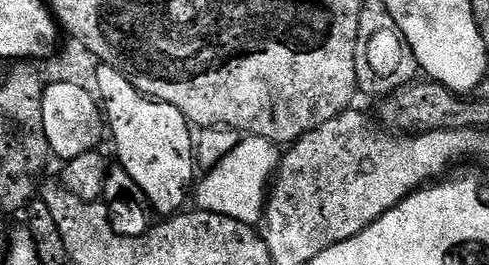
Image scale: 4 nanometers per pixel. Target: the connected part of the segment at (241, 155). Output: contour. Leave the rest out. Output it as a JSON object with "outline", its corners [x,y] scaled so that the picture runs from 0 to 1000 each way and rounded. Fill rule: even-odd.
{"outline":[[[503,513],[487,540],[483,566],[474,566],[474,581],[466,581],[444,626],[427,638],[415,660],[421,664],[415,679],[411,668],[403,683],[403,781],[417,800],[440,800],[466,823],[483,823],[483,838],[534,849],[548,698],[566,653],[571,615],[571,547],[556,540],[548,521]]]}

